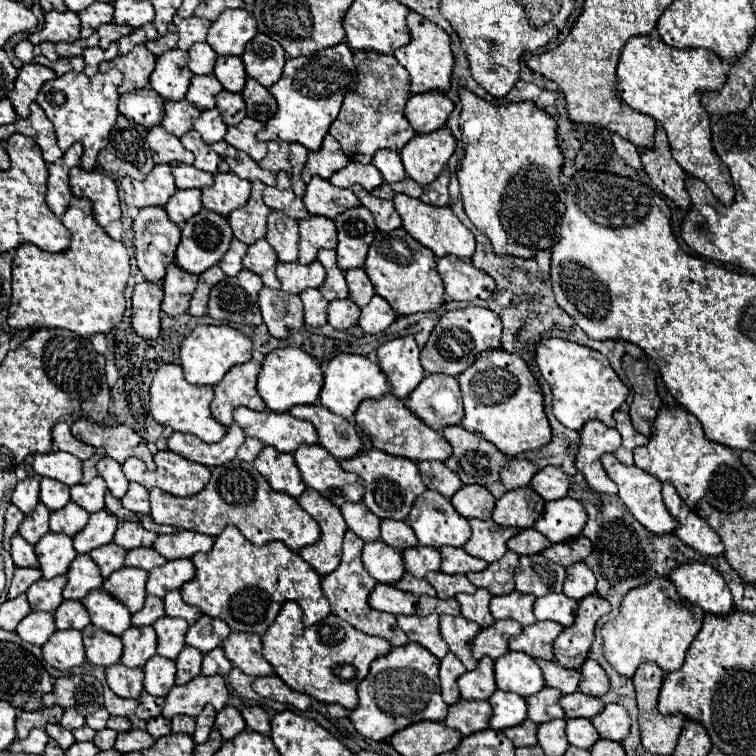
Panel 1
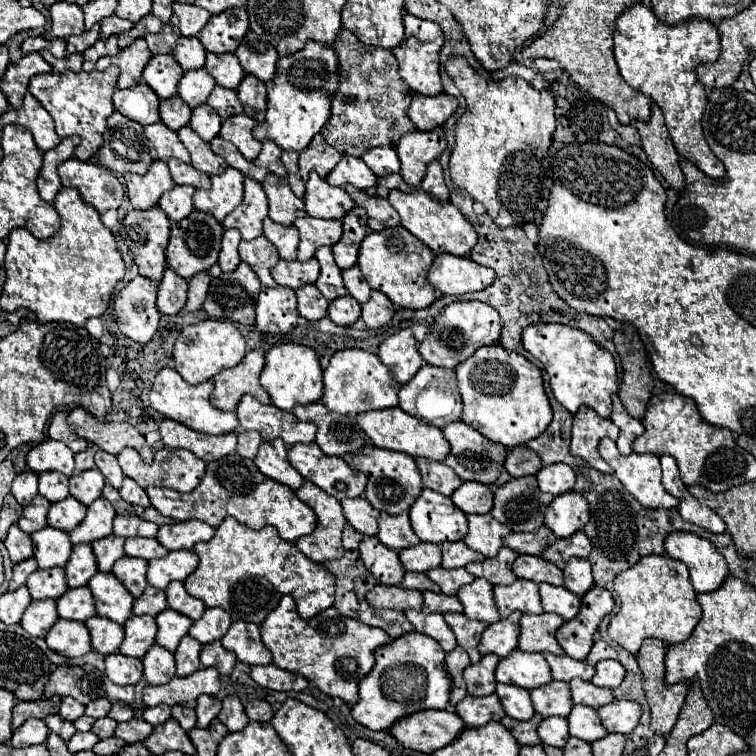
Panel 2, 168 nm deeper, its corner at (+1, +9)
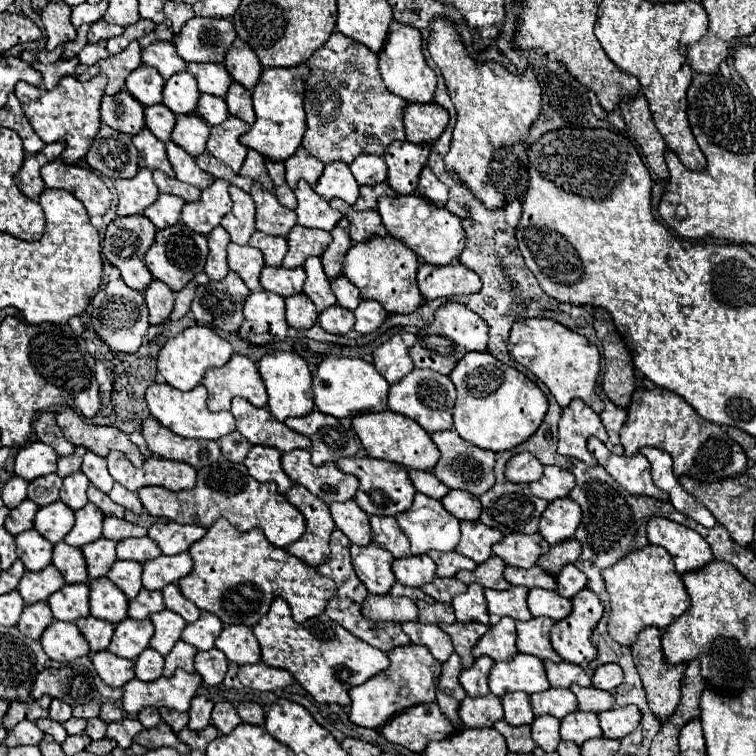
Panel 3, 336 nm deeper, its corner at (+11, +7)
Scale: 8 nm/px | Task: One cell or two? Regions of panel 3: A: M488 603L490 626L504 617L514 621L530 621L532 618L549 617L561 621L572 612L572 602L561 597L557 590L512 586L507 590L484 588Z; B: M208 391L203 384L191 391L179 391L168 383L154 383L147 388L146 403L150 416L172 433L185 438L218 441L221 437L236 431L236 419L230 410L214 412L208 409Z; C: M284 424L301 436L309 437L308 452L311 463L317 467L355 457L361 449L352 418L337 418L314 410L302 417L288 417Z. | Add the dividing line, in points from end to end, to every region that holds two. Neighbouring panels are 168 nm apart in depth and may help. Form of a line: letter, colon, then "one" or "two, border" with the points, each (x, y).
A: two, border (529, 589), (526, 603), (532, 617)
B: one
C: one

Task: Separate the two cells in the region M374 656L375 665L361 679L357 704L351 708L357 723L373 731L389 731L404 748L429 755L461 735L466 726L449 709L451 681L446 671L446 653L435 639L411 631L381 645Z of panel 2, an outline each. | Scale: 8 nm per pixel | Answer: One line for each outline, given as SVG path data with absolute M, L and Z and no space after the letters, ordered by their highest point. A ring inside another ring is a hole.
M411 631L386 645L381 645L375 653L375 665L358 686L358 701L351 708L353 719L373 731L388 732L401 717L427 709L448 710L451 690L450 677L446 671L446 653L431 637Z
M427 709L401 717L389 732L404 748L430 755L457 739L465 728L454 710Z

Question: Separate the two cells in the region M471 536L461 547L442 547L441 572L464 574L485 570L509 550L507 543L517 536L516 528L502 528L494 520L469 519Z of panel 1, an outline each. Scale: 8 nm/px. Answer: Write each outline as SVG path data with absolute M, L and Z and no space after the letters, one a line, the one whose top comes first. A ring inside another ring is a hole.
M469 519L471 536L462 549L467 554L485 560L490 565L495 560L500 560L509 550L507 543L510 538L517 536L516 528L502 528L494 520Z
M442 547L441 572L444 574L464 574L480 572L489 566L488 562L467 554L462 547Z

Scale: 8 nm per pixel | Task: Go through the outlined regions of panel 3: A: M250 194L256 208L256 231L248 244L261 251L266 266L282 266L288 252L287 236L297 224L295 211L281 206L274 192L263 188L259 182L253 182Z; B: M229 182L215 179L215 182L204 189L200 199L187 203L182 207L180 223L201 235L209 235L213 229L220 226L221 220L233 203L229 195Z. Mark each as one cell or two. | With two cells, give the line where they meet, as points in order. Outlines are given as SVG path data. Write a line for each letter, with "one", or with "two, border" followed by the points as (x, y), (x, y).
A: two, border (256, 230), (271, 234), (286, 238)
B: one

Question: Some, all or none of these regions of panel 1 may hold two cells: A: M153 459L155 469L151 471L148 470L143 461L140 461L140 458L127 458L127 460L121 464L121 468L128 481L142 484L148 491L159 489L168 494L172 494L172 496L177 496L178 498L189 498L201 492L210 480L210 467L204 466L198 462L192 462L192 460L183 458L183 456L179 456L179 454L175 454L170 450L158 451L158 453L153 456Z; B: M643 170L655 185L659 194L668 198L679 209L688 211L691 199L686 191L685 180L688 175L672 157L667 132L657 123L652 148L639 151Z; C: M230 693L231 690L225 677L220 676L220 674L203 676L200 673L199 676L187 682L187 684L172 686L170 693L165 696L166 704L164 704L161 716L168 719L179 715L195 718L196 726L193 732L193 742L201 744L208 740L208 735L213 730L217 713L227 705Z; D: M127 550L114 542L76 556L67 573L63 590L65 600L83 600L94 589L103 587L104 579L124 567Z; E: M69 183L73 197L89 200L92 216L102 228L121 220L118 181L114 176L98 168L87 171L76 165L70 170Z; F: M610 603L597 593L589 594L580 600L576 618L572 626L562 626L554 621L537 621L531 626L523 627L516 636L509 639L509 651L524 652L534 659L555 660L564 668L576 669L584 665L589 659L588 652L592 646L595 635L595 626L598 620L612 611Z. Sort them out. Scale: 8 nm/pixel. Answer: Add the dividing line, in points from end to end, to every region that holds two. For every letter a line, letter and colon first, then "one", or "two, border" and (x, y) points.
A: one
B: one
C: two, border (217, 712), (210, 704), (207, 704), (195, 719)
D: two, border (89, 554), (89, 557), (97, 565), (100, 574), (104, 578)
E: one
F: two, border (565, 627), (552, 643), (555, 659)

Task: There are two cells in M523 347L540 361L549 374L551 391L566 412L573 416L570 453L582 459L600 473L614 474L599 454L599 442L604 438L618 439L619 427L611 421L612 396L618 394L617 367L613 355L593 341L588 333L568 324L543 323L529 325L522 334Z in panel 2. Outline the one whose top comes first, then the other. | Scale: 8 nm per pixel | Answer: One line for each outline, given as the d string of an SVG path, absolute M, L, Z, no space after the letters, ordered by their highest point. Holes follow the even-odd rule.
M568 324L529 325L522 334L523 347L540 361L549 374L551 391L566 412L575 416L582 406L594 409L599 416L610 418L612 396L618 394L617 367L613 355L593 341L588 333Z
M582 406L573 416L570 453L600 473L614 474L599 454L598 446L604 438L618 439L619 433L619 427L610 418L603 418L594 409Z

